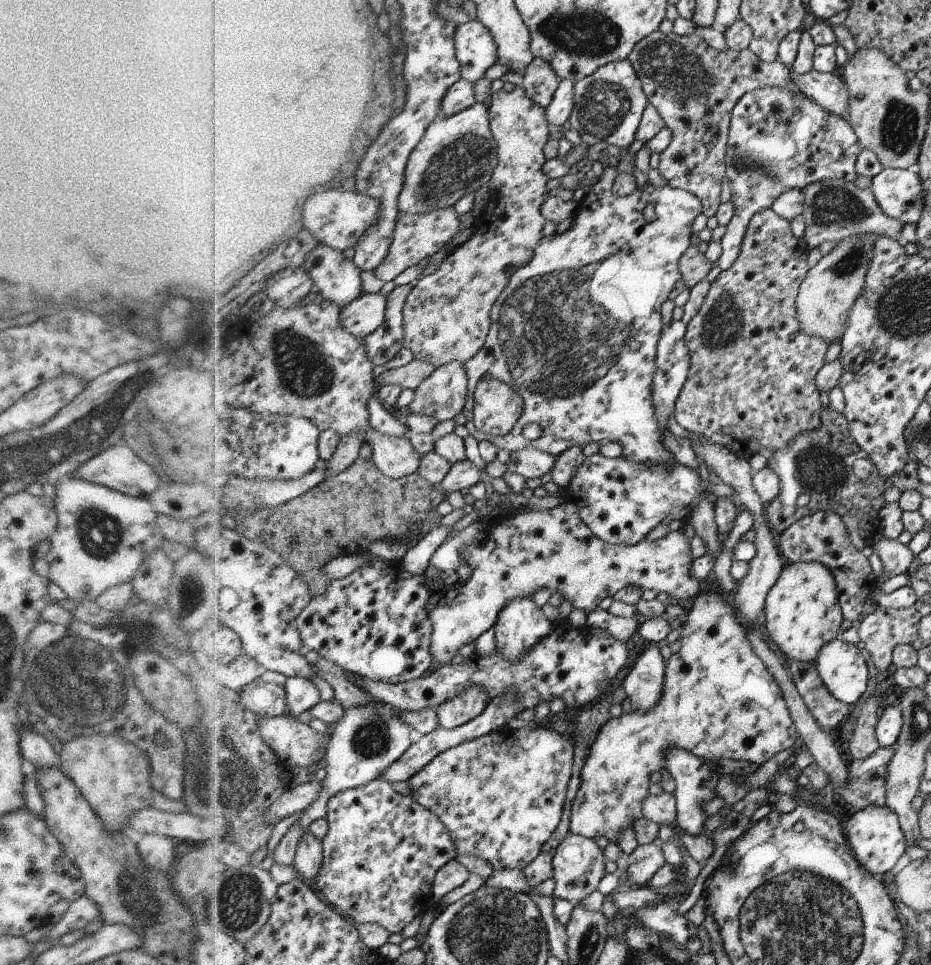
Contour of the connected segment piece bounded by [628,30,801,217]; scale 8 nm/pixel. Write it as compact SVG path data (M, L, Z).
M659 30L654 31L646 38L642 38L628 59L641 78L649 104L658 110L665 126L672 132L670 144L660 153L658 170L662 178L672 188L694 194L702 202L702 213L707 217L714 216L721 206L720 192L726 177L727 164L724 160L728 149L733 109L746 93L766 86L792 88L794 92L801 92L790 78L789 67L780 60L766 61L758 58L749 48L740 51L716 50L706 43L698 31L684 36L675 33L664 35Z

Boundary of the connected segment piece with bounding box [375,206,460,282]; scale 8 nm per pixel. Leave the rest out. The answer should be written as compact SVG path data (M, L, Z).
M450 206L450 208L438 208L438 210L432 210L428 214L412 214L412 212L399 212L398 226L396 228L396 234L394 234L394 244L390 250L386 262L375 271L376 277L385 282L392 282L396 280L398 276L405 273L406 270L413 266L422 264L426 258L434 256L439 253L444 246L448 246L456 234L458 234L458 226L460 226L460 220L458 220L458 212Z

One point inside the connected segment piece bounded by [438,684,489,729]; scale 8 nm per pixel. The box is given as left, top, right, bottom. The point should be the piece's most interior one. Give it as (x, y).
(467, 705)

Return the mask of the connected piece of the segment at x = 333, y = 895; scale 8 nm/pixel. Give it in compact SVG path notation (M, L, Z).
M376 779L366 786L353 788L336 794L333 800L330 800L329 814L327 816L330 822L330 832L325 838L325 864L320 870L320 876L316 878L316 883L322 894L326 896L326 902L330 902L340 914L355 920L357 924L374 923L386 926L390 932L405 933L406 928L411 927L416 918L423 916L430 905L435 904L434 882L437 881L438 872L444 868L450 861L458 856L457 841L454 840L449 826L433 810L426 808L421 802L418 802L414 796L396 792L393 782L388 780Z

